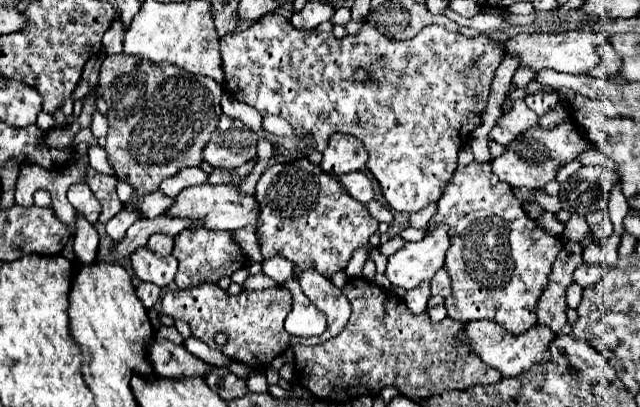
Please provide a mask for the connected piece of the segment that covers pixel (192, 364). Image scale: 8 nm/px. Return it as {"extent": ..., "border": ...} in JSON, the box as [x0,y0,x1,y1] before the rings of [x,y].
{"extent":[148,339,210,377],"border":[[[152,339],[152,345],[148,345],[150,353],[148,359],[152,361],[152,367],[162,377],[204,377],[204,373],[210,369],[208,363],[200,361],[192,353],[188,353],[182,345],[174,345],[166,339]]]}

